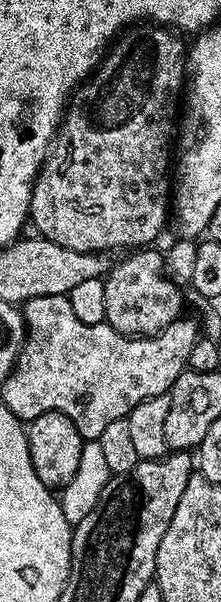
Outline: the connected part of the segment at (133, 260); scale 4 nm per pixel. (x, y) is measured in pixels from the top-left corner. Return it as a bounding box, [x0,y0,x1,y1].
[104,246,184,338]

